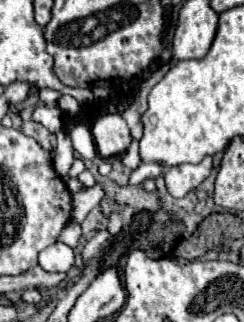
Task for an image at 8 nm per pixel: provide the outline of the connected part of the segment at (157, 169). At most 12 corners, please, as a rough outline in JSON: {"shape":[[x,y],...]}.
{"shape":[[144,162],[132,172],[130,184],[140,184],[164,172],[156,162]]}

